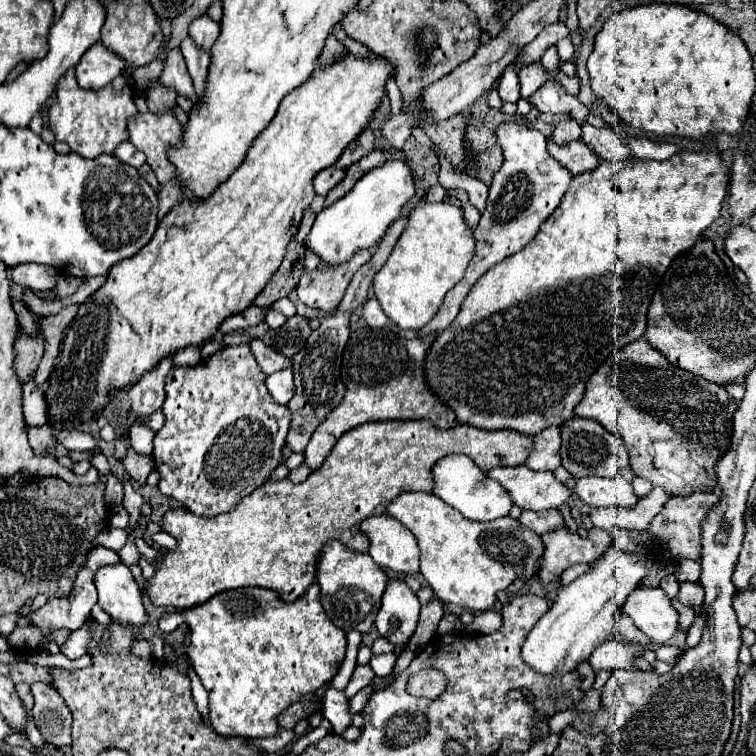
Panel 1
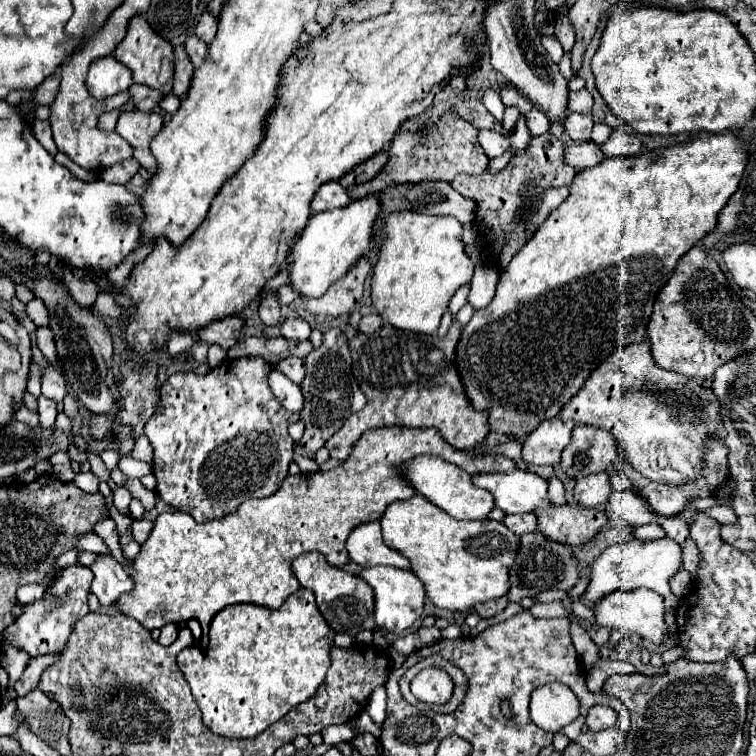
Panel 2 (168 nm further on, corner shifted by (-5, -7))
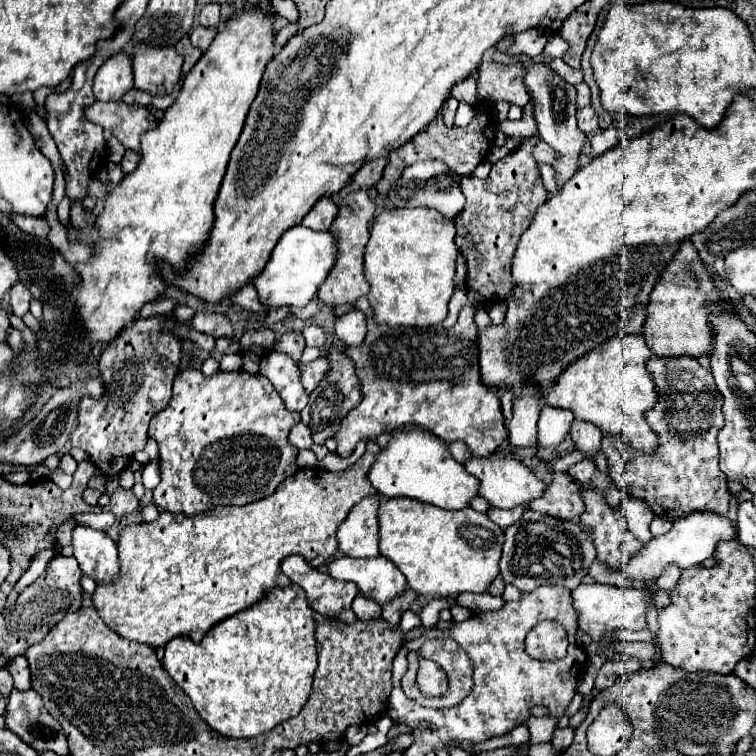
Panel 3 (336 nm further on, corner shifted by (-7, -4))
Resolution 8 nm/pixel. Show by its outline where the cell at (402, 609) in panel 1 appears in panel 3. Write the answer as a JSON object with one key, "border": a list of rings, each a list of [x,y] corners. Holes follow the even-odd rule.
{"border":[[[337,557],[329,565],[329,575],[341,581],[357,583],[359,591],[379,605],[391,603],[407,591],[407,579],[385,557],[353,559]]]}

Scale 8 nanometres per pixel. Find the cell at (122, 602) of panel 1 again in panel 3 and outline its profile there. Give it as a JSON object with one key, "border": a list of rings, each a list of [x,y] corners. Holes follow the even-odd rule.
{"border":[[[77,525],[73,531],[73,551],[83,575],[99,583],[115,583],[119,579],[117,545],[107,533]]]}

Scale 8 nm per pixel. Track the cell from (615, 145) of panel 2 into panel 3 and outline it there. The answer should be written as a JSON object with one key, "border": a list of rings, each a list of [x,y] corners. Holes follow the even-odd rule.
{"border":[[[605,129],[605,131],[597,131],[597,133],[593,135],[591,147],[593,147],[593,153],[595,153],[595,155],[603,155],[603,153],[609,151],[611,147],[615,147],[619,141],[621,141],[621,139],[619,139],[617,133],[611,135],[611,131]]]}

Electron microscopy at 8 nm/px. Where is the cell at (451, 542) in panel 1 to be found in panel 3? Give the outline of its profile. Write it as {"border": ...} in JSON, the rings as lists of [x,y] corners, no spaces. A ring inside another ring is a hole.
{"border":[[[391,497],[379,505],[379,549],[381,555],[397,565],[405,575],[409,587],[425,597],[457,597],[465,591],[487,593],[495,577],[499,575],[499,559],[503,549],[503,529],[487,515],[467,507],[461,511],[447,511],[429,503],[407,497]]]}

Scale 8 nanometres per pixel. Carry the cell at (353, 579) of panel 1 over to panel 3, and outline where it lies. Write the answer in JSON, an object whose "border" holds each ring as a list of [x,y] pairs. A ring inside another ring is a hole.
{"border":[[[301,555],[285,557],[281,569],[293,583],[305,589],[309,605],[317,613],[331,619],[339,617],[343,609],[351,609],[351,603],[359,593],[359,587],[355,587],[355,583],[331,579],[331,575],[309,567]]]}

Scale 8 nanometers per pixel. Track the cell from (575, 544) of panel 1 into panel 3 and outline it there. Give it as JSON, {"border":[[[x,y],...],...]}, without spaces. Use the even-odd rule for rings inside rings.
{"border":[[[555,473],[553,483],[545,489],[541,499],[529,503],[531,511],[539,511],[563,521],[577,521],[583,513],[583,499],[579,487],[567,473]]]}

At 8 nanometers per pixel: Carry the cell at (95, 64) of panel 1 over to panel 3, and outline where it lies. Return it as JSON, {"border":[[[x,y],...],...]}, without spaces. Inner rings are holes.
{"border":[[[125,51],[111,55],[97,71],[93,93],[97,101],[119,101],[133,87],[131,59]]]}

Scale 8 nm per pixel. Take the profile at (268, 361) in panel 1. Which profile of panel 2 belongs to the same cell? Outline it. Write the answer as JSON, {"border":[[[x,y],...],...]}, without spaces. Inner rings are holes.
{"border":[[[285,358],[275,368],[287,374],[295,384],[301,384],[305,378],[305,360],[303,358]]]}

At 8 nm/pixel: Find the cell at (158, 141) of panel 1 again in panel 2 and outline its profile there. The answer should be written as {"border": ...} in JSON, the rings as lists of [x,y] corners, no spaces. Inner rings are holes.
{"border":[[[137,108],[121,112],[115,126],[115,132],[131,144],[133,158],[149,172],[157,168],[157,162],[149,150],[149,142],[161,130],[161,126],[163,126],[161,114],[141,112]]]}

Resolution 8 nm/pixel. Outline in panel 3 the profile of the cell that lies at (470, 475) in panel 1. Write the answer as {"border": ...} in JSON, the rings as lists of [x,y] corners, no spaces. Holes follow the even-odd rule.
{"border":[[[421,431],[393,435],[373,463],[369,481],[385,497],[411,497],[451,511],[469,507],[471,499],[479,493],[479,479],[469,475],[461,463],[449,457],[449,449],[439,437]]]}

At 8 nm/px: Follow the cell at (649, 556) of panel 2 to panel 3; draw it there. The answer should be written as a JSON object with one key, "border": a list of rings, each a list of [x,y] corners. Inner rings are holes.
{"border":[[[701,513],[687,515],[683,519],[677,519],[669,533],[653,537],[651,541],[643,543],[639,553],[635,553],[627,559],[623,575],[627,575],[629,579],[633,579],[637,583],[649,583],[649,581],[659,579],[669,565],[677,565],[679,569],[689,569],[689,567],[699,565],[701,561],[709,559],[717,547],[717,541],[721,541],[721,539],[723,541],[735,539],[735,527],[727,517],[701,515]]]}

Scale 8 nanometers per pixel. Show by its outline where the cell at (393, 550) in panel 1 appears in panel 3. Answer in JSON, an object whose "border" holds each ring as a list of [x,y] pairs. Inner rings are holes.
{"border":[[[367,497],[347,515],[339,525],[337,541],[339,549],[347,557],[379,557],[379,519],[377,519],[377,497]]]}

